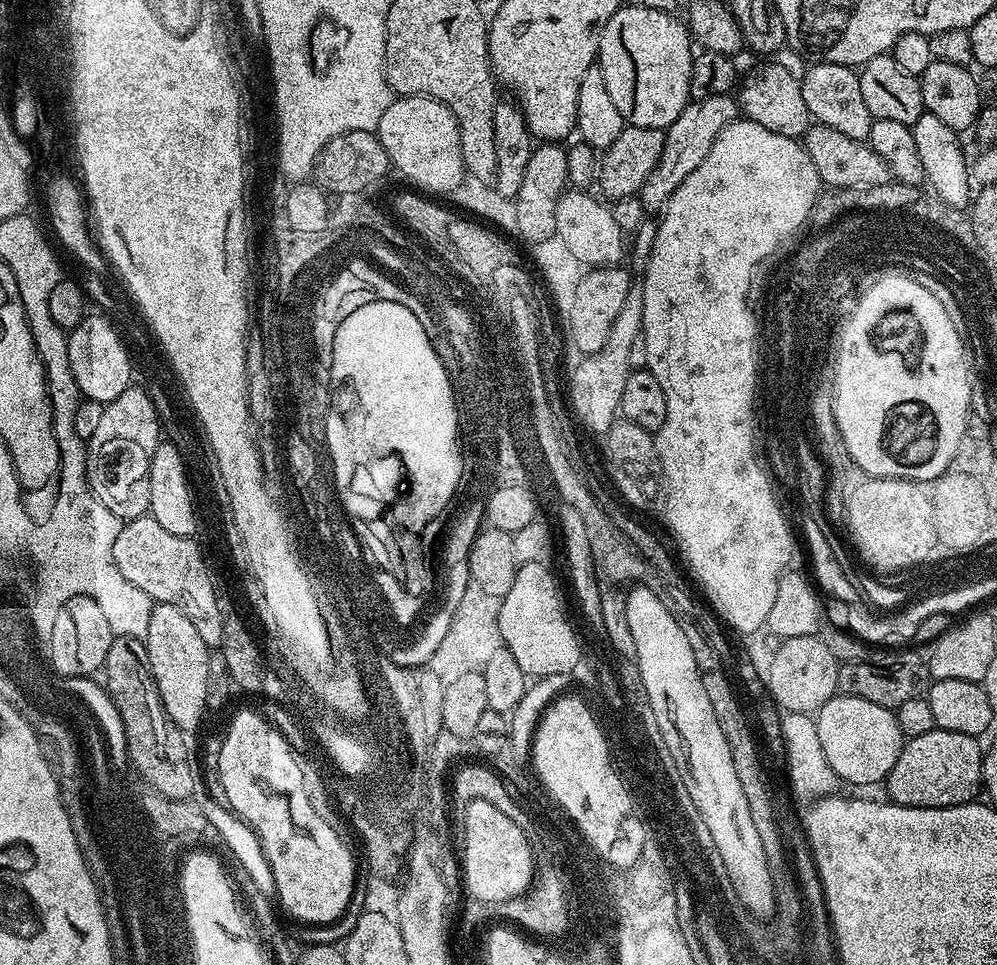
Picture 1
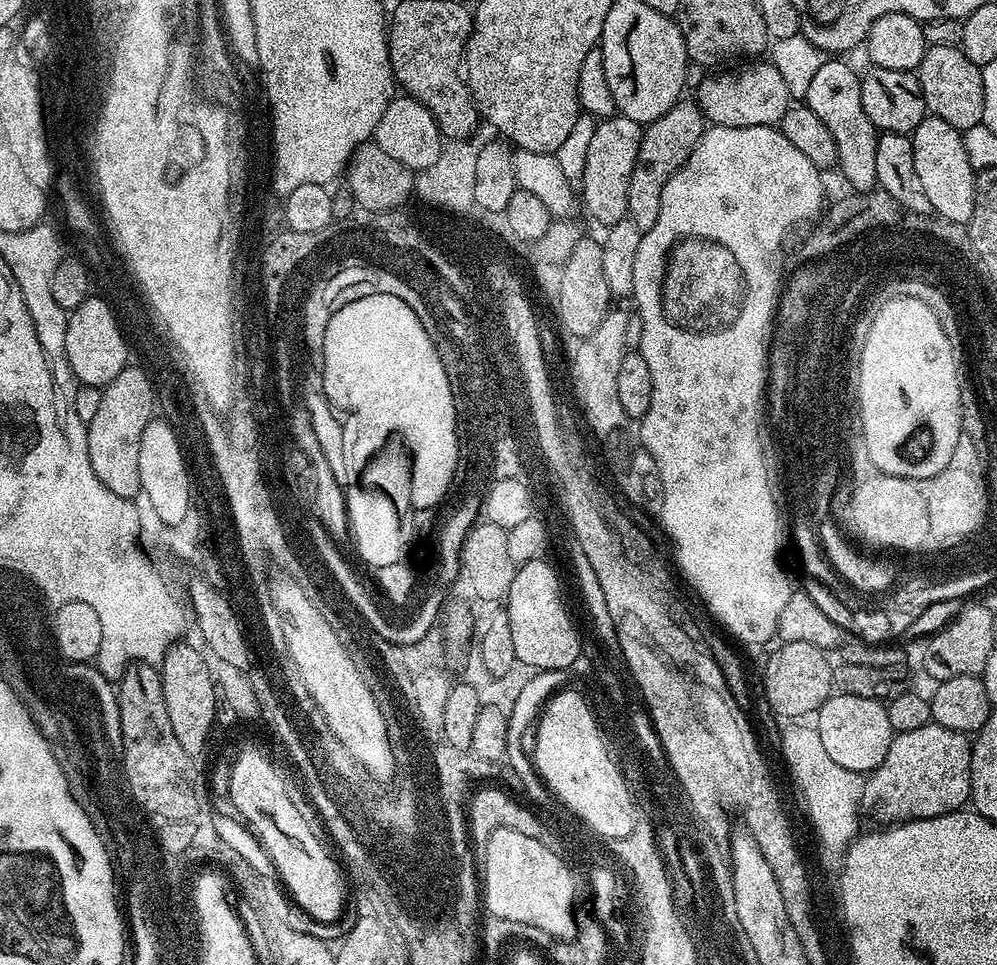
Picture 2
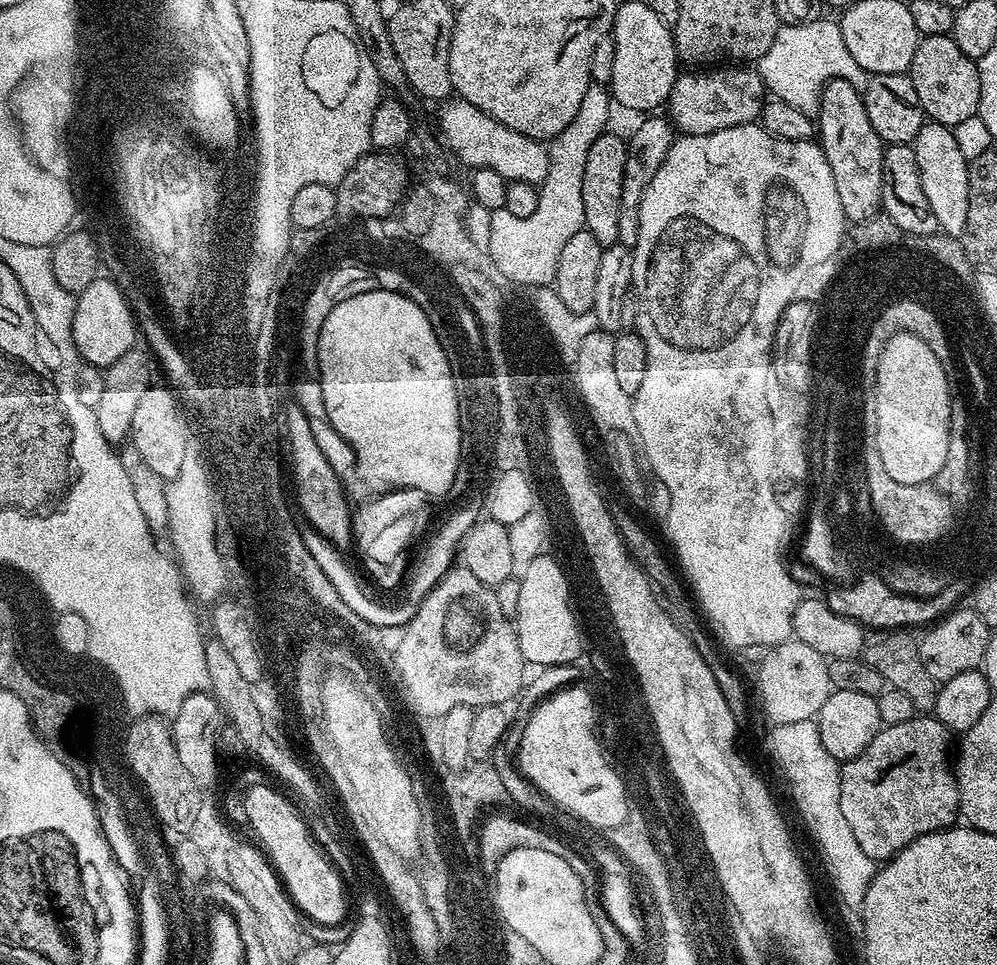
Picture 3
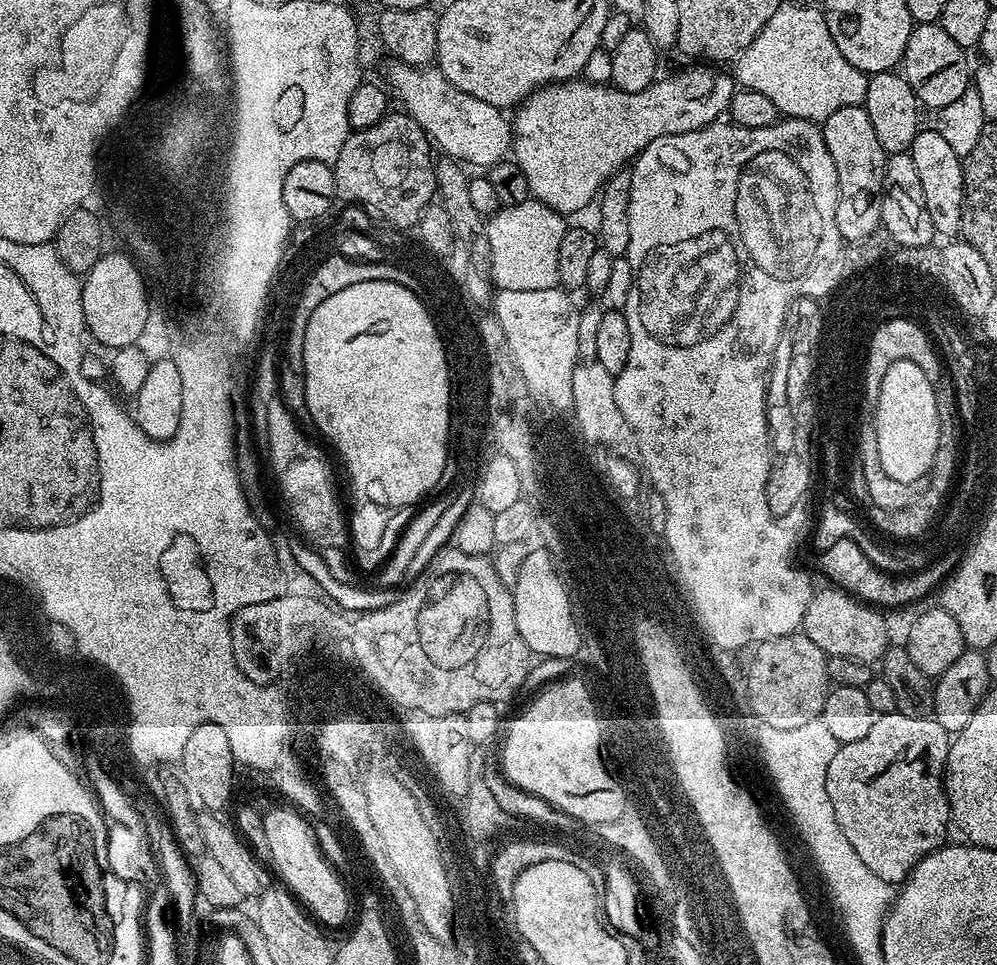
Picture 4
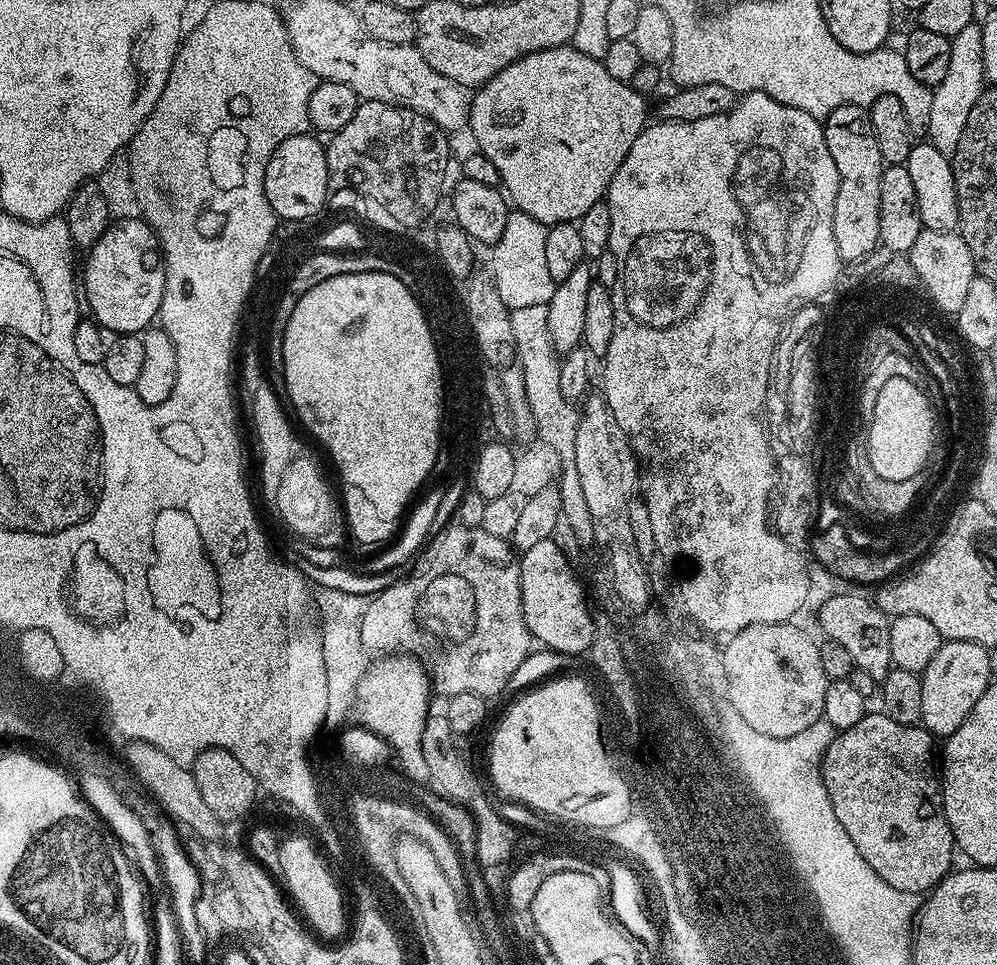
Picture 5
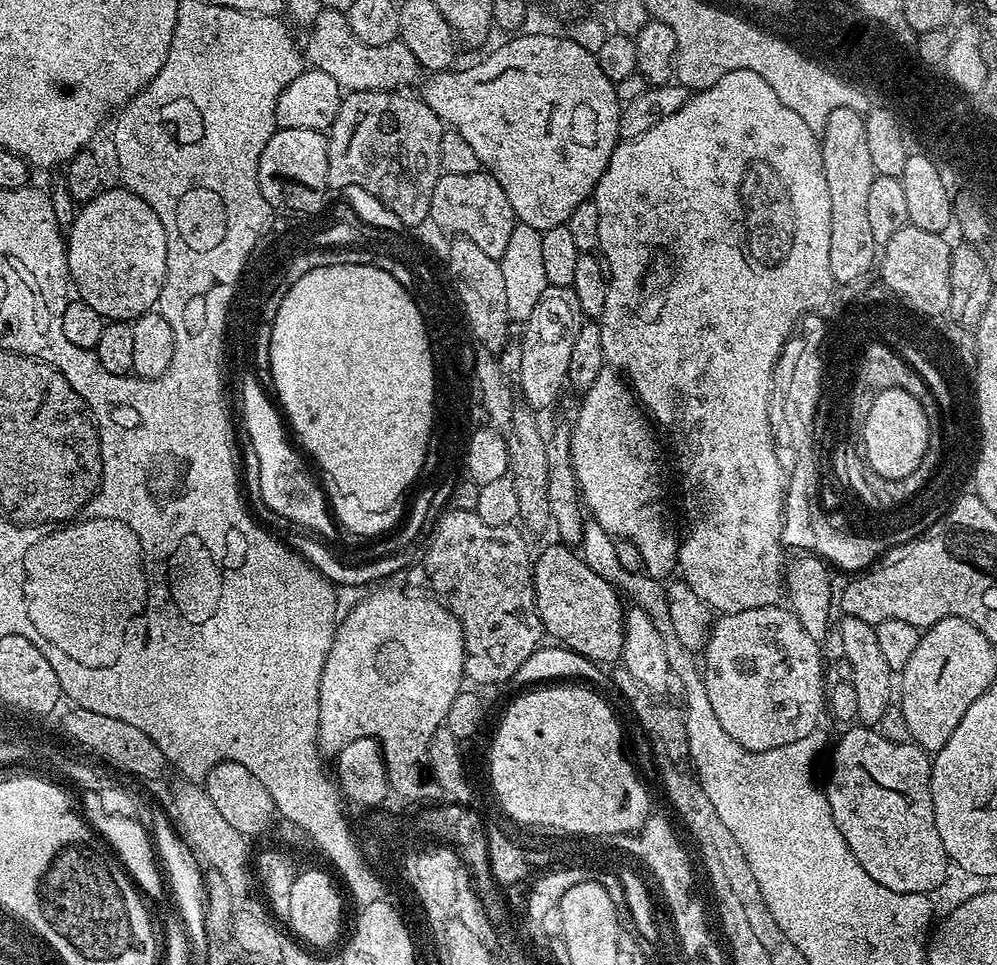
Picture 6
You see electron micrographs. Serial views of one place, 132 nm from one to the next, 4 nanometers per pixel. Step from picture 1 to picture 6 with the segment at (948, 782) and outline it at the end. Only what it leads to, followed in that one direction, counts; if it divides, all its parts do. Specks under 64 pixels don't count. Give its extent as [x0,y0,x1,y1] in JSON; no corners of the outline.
[826,726,950,894]

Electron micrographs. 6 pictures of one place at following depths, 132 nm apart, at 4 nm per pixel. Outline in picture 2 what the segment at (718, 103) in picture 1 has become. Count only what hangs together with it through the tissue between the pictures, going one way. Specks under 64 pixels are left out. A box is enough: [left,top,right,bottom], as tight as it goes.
[627,98,706,233]

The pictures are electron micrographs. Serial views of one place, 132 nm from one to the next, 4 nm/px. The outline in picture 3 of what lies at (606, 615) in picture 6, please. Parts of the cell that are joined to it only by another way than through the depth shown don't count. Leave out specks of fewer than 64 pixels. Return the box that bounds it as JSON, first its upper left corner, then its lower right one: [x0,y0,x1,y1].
[514,555,582,666]

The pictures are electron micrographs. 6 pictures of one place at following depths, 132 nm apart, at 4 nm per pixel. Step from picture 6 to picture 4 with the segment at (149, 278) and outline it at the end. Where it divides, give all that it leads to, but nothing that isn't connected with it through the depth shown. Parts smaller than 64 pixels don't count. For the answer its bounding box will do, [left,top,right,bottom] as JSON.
[80,251,150,350]

